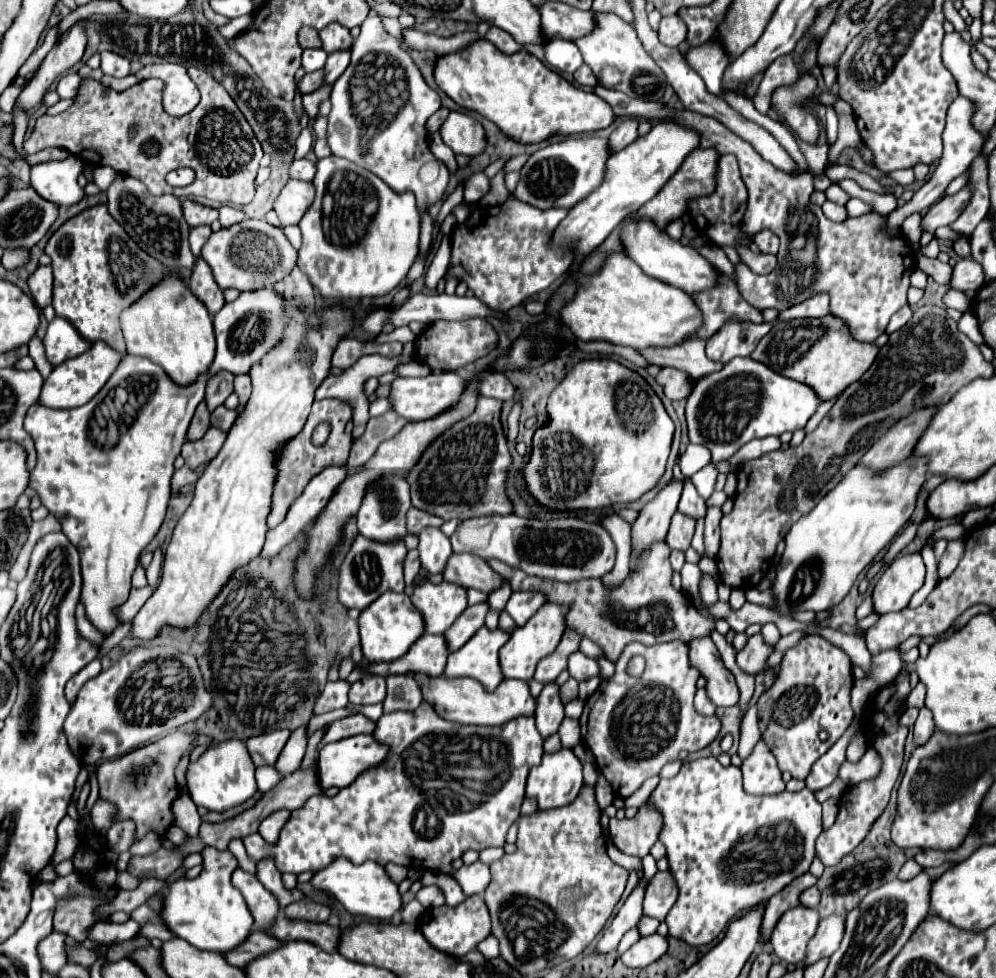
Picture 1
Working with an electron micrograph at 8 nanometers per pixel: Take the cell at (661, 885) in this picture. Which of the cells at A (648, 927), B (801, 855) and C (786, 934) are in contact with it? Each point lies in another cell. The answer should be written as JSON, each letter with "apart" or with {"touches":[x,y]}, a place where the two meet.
{"A":{"touches":[652,917]},"B":{"touches":[677,896]},"C":"apart"}

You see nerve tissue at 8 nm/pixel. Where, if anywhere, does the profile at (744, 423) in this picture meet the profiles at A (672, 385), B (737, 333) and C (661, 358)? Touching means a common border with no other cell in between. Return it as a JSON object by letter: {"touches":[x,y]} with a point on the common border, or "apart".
{"A":{"touches":[692,390]},"B":{"touches":[736,357]},"C":{"touches":[714,371]}}

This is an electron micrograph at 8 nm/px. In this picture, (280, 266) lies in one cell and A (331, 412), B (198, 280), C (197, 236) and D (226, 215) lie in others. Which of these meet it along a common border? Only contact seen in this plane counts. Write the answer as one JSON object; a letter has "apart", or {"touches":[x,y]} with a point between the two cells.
{"A":"apart","B":{"touches":[211,273]},"C":{"touches":[203,244]},"D":{"touches":[234,223]}}

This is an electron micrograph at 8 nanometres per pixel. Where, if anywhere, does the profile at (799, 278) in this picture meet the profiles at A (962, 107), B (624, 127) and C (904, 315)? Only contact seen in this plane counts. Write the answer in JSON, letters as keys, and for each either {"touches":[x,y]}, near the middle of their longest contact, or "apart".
{"A":{"touches":[890,227]},"B":{"touches":[629,117]},"C":{"touches":[893,314]}}

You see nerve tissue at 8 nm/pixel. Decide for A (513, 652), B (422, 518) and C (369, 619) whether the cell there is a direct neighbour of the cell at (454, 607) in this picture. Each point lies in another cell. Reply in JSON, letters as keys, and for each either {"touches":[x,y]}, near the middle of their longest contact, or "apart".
{"A":"apart","B":"apart","C":{"touches":[420,612]}}

